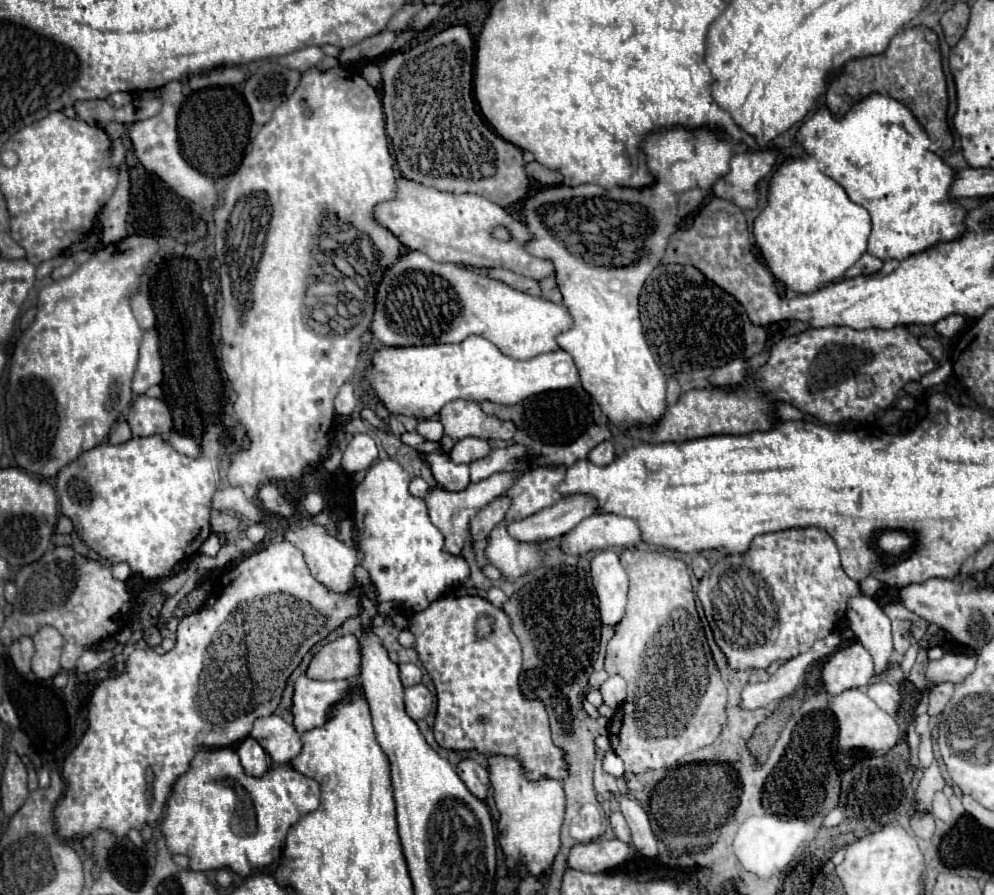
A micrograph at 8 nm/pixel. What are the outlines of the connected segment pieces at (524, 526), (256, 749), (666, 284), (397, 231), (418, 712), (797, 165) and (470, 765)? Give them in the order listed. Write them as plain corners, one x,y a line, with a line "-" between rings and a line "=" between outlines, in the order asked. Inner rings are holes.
572,495
550,505
538,513
538,517
530,517
530,521
510,525
510,533
514,533
514,537
520,541
556,539
594,513
598,513
598,501
592,495
=
246,737
238,745
238,755
240,755
240,763
242,763
246,775
250,775
250,777
262,777
266,773
266,769
270,767
270,757
266,759
266,751
252,737
=
662,265
650,273
640,293
640,319
646,323
644,333
652,355
668,377
694,369
716,369
732,359
750,359
764,351
768,339
766,329
754,325
734,297
710,281
706,285
706,277
702,279
692,265
688,273
684,265
=
400,177
396,181
396,197
374,207
374,221
394,233
402,245
426,253
438,263
456,263
466,267
502,267
514,273
532,277
536,281
554,277
556,269
550,259
532,257
524,247
532,241
532,233
524,221
504,211
500,205
474,193
444,193
434,187
-
496,227
504,227
510,233
508,241
500,241
492,235
=
422,683
414,685
410,689
404,689
404,697
406,697
406,713
410,713
410,717
414,717
414,721
420,721
430,713
432,695
=
806,159
786,161
774,173
770,183
768,205
754,221
756,245
760,247
768,269
788,289
802,295
810,295
820,287
842,279
844,273
866,253
870,231
872,231
872,223
868,211
862,205
850,201
846,191
832,177
818,171
818,167
=
462,759
456,765
456,773
460,775
460,779
464,781
464,785
478,797
478,799
486,799
486,793
490,789
490,779
488,779
488,771
474,759

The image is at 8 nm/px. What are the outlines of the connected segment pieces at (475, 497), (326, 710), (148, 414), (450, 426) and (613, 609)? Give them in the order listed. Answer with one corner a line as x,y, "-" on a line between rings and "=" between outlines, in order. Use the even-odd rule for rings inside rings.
496,473
496,475
488,477
486,481
470,483
470,487
466,491
460,491
460,493
450,493
450,491
436,489
436,487
428,489
428,493
424,495
424,503
428,507
430,521
444,535
444,551
446,553
458,555
462,551
462,547
466,543
466,537
468,537
468,523
470,523
470,519
476,517
476,513
482,507
486,507
488,503
492,503
496,497
500,497
508,489
510,481
514,481
514,475
510,475
510,473
=
300,675
294,685
294,727
298,733
304,733
324,725
330,717
330,709
352,693
362,693
360,679
314,681
306,675
=
138,395
134,399
130,407
128,423
132,427
132,435
138,435
138,437
148,437
158,433
160,437
168,439
172,431
172,417
164,401
152,399
146,395
=
462,399
446,403
440,409
438,417
444,425
444,433
454,441
460,441
464,437
510,441
516,431
512,421
500,421
496,417
490,417
480,409
478,403
=
598,551
590,563
590,577
600,601
600,617
604,625
616,627
626,609
628,575
616,551

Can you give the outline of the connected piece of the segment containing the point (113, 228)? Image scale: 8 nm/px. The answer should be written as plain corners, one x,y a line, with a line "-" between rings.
124,173
118,183
118,191
102,207
98,217
98,221
102,223
104,245
122,241
122,237
126,237
126,213
128,213
128,175

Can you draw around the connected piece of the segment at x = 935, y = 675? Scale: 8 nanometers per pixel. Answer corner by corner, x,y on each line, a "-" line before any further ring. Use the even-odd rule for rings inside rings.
946,653
938,661
930,661
926,669
926,679
930,685
950,681
958,683
964,681
976,667
976,657
974,655
954,655

